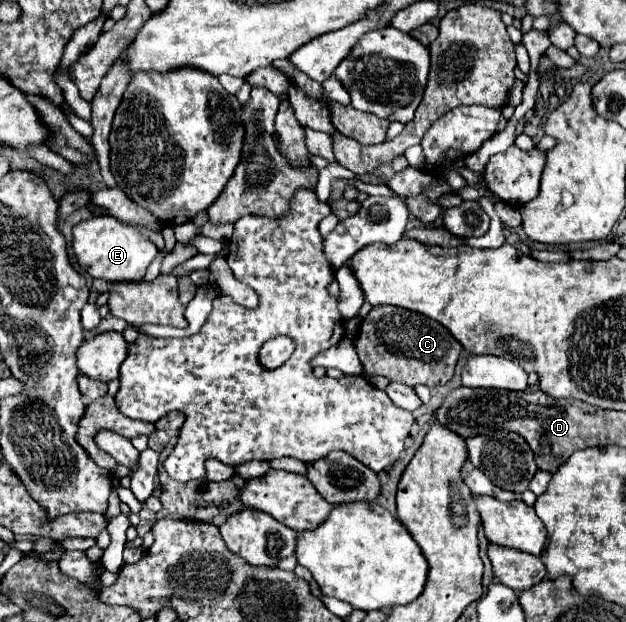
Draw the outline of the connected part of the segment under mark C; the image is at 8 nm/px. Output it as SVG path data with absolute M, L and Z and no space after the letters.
M390 305L372 307L372 311L360 323L356 347L366 379L386 377L410 387L418 383L428 387L446 385L454 377L456 363L462 351L462 345L438 321Z

